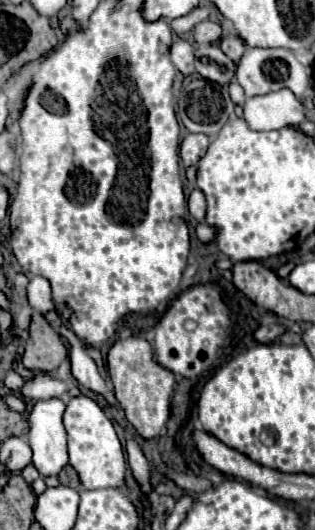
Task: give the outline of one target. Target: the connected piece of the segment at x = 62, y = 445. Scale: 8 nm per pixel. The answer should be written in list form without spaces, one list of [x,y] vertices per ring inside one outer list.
[[[65,399],[35,401],[29,411],[29,447],[33,449],[33,465],[41,475],[57,475],[67,463],[67,431],[63,425]]]

